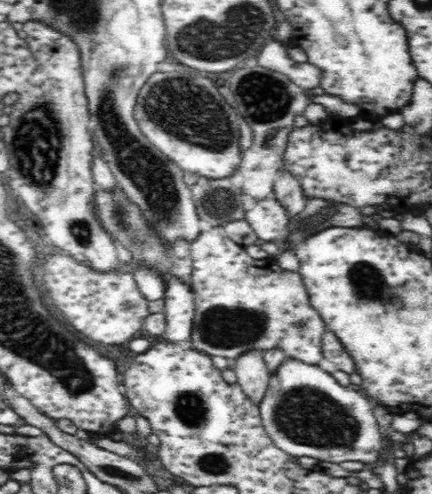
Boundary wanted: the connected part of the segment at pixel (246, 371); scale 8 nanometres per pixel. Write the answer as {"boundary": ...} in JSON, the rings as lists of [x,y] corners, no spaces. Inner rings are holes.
{"boundary":[[[260,351],[246,352],[237,357],[232,364],[237,383],[242,393],[252,400],[256,406],[264,399],[269,384],[270,372],[266,370],[266,362]]]}

